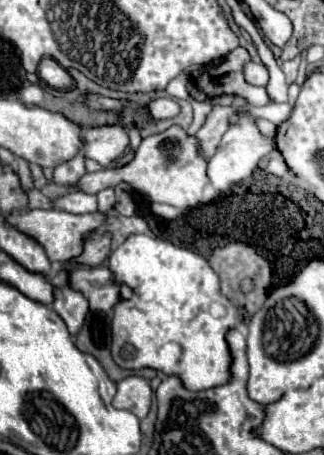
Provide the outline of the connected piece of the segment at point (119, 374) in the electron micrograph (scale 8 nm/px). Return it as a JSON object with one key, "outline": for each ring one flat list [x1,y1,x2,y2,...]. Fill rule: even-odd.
{"outline":[[89,313,79,335,75,337,77,349,99,359,111,381,121,381,129,371,121,369,111,357,111,319,105,313]]}

